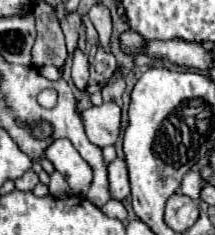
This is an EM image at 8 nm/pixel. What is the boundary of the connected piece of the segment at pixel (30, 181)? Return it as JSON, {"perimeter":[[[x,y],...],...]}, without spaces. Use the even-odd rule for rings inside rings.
{"perimeter":[[[34,170],[24,172],[24,174],[16,180],[16,188],[18,188],[18,190],[24,190],[24,192],[34,190],[34,186],[36,186],[36,184],[38,184],[38,176],[36,176],[36,172],[34,172]]]}

